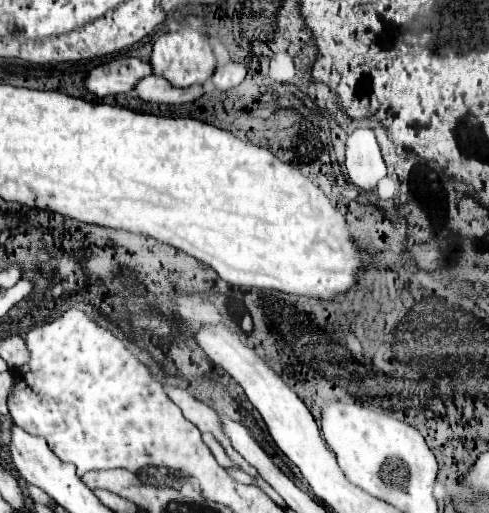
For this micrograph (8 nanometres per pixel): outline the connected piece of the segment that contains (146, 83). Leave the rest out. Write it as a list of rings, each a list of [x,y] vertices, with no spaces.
[[[147,76],[135,86],[133,94],[141,100],[157,104],[185,104],[201,98],[205,94],[205,88],[201,84],[193,84],[191,88],[175,88],[159,76]]]

